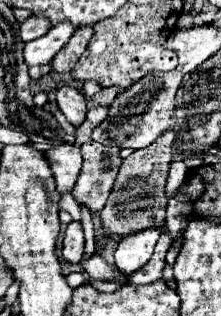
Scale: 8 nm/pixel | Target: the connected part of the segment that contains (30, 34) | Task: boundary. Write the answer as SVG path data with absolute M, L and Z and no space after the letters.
M29 17L27 21L21 23L21 39L27 43L27 41L33 41L33 39L39 39L41 35L45 35L49 29L51 29L51 21L45 19L45 17Z

